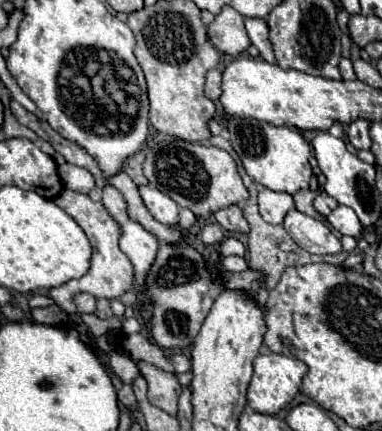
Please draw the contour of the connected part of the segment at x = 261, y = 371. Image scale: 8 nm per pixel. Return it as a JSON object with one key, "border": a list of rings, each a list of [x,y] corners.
{"border":[[[267,353],[267,355],[257,355],[253,361],[255,373],[247,391],[247,401],[249,407],[257,413],[265,413],[265,415],[277,415],[283,407],[287,407],[293,397],[299,393],[301,387],[301,379],[307,373],[307,365],[295,357],[285,357],[285,355],[277,355],[277,353]]]}

